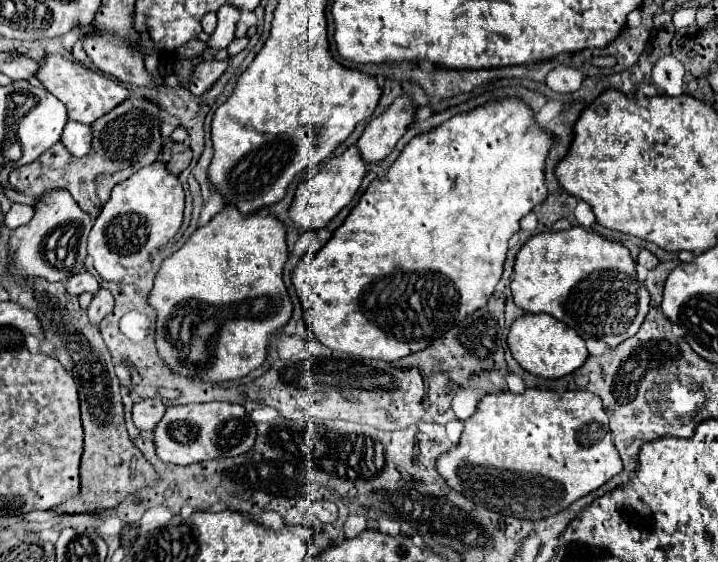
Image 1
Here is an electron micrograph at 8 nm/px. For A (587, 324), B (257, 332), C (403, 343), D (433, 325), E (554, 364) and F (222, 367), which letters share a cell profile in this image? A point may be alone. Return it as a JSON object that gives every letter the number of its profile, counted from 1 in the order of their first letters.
{"A":1,"B":2,"C":3,"D":3,"E":4,"F":2}

